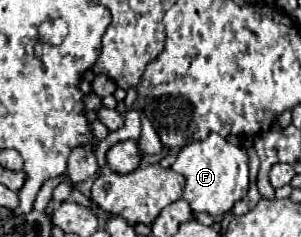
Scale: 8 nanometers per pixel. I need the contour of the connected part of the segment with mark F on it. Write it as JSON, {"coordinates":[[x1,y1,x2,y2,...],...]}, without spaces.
{"coordinates":[[209,134,209,138,203,142,193,142,183,146,171,168,185,176,183,200,187,200,187,204,195,212,207,212,211,216,219,216,229,212,235,202,247,196,249,188,247,152,239,146,233,146,219,134]]}

